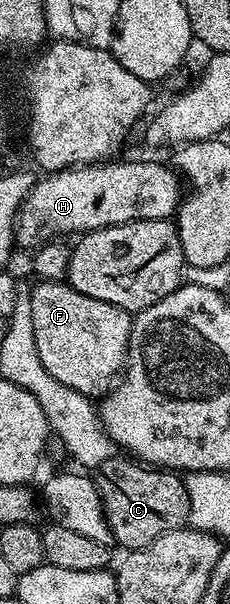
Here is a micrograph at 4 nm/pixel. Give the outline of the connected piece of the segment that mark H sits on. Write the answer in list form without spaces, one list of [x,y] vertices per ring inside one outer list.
[[[116,158],[111,162],[97,162],[87,166],[69,168],[63,172],[49,172],[37,179],[32,192],[25,198],[16,214],[16,244],[19,247],[35,249],[49,238],[59,237],[59,232],[83,234],[111,224],[125,224],[135,220],[172,220],[180,208],[182,180],[175,168],[156,160],[124,160]]]

